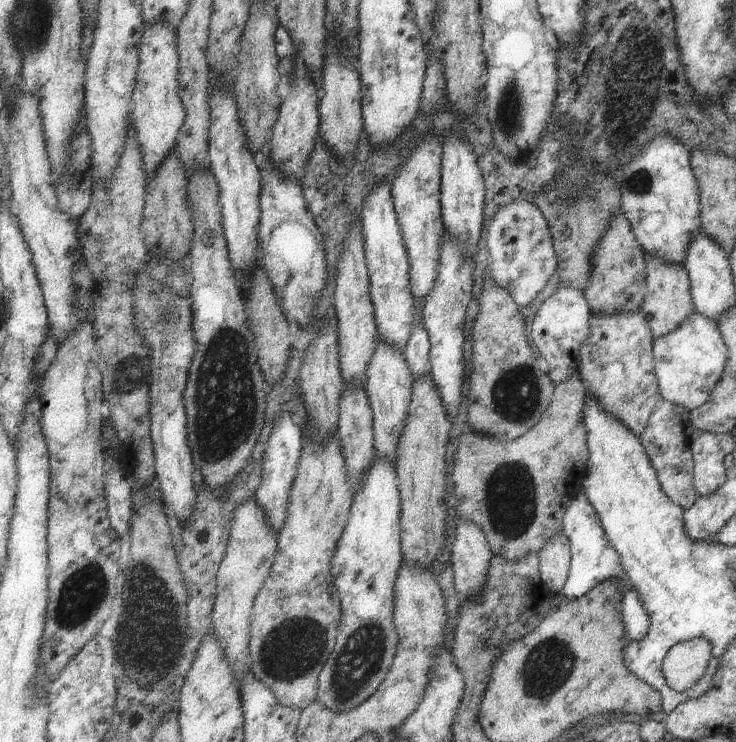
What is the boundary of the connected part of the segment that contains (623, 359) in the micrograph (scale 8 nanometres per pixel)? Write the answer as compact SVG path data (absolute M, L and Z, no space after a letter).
M641 310L629 313L611 313L593 315L590 312L588 320L588 337L578 348L578 376L583 382L584 388L595 397L599 404L617 417L622 425L625 425L638 437L647 424L651 411L657 406L656 402L661 398L653 372L652 334L644 319Z

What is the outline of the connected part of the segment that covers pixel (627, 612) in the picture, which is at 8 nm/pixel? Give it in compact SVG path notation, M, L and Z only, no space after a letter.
M627 587L624 590L619 611L623 617L624 632L628 640L640 641L646 635L650 624L649 617L633 587Z

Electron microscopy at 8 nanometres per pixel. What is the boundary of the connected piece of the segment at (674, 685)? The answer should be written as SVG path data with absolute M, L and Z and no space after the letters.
M699 637L673 645L662 660L662 675L673 692L691 688L706 671L711 645Z

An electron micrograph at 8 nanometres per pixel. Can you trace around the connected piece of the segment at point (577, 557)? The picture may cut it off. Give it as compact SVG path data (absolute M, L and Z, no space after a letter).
M581 489L569 503L564 518L563 534L569 538L570 552L569 578L562 590L563 597L576 599L591 591L596 584L603 582L605 579L621 580L621 578L624 578L624 569L619 561L619 554L603 534L598 516L581 492Z

